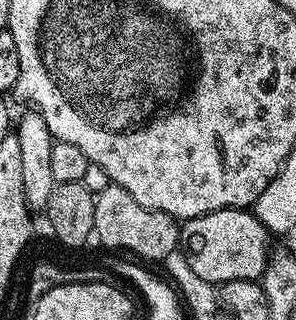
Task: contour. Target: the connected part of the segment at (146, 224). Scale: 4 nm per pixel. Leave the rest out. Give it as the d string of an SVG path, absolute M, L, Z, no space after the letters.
M111 182L103 192L97 193L94 205L96 214L93 235L96 240L98 236L99 242L106 248L123 248L124 251L131 252L131 257L146 261L162 260L176 252L179 247L179 221L160 210L140 206L140 202L136 202L136 198L132 198L132 194L128 194L128 190L124 190L119 184Z

